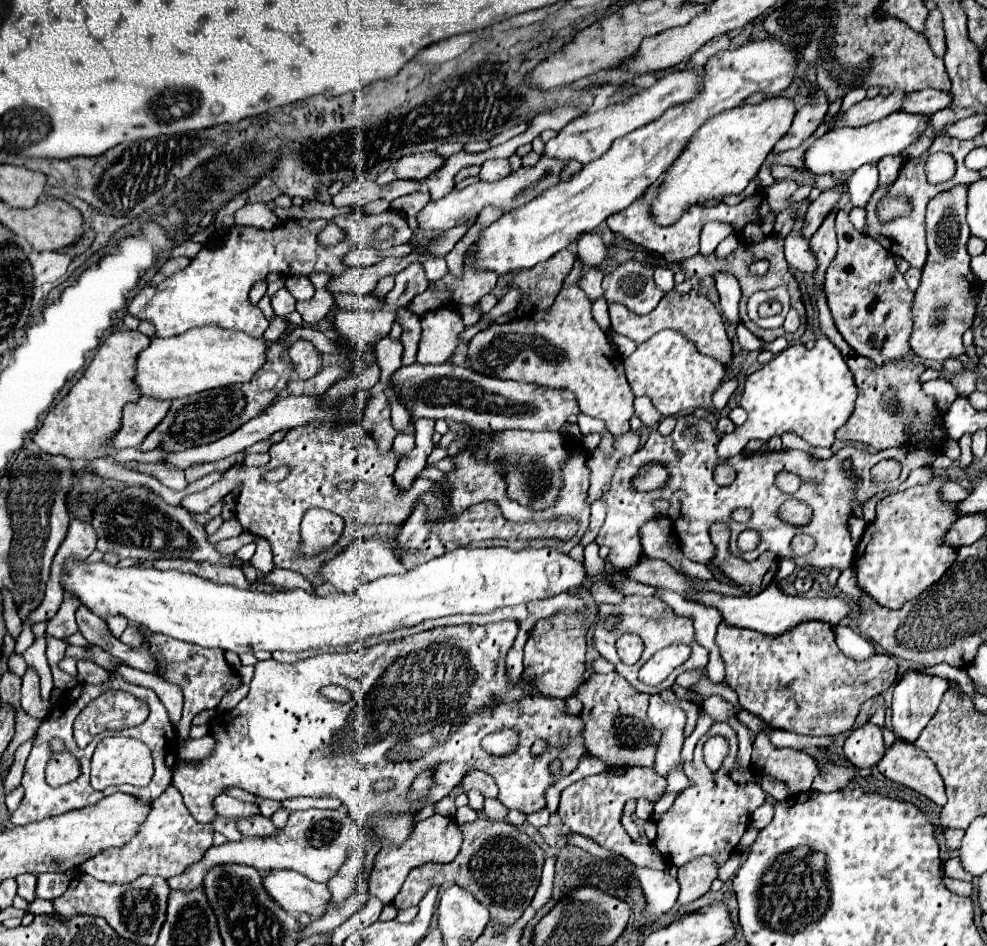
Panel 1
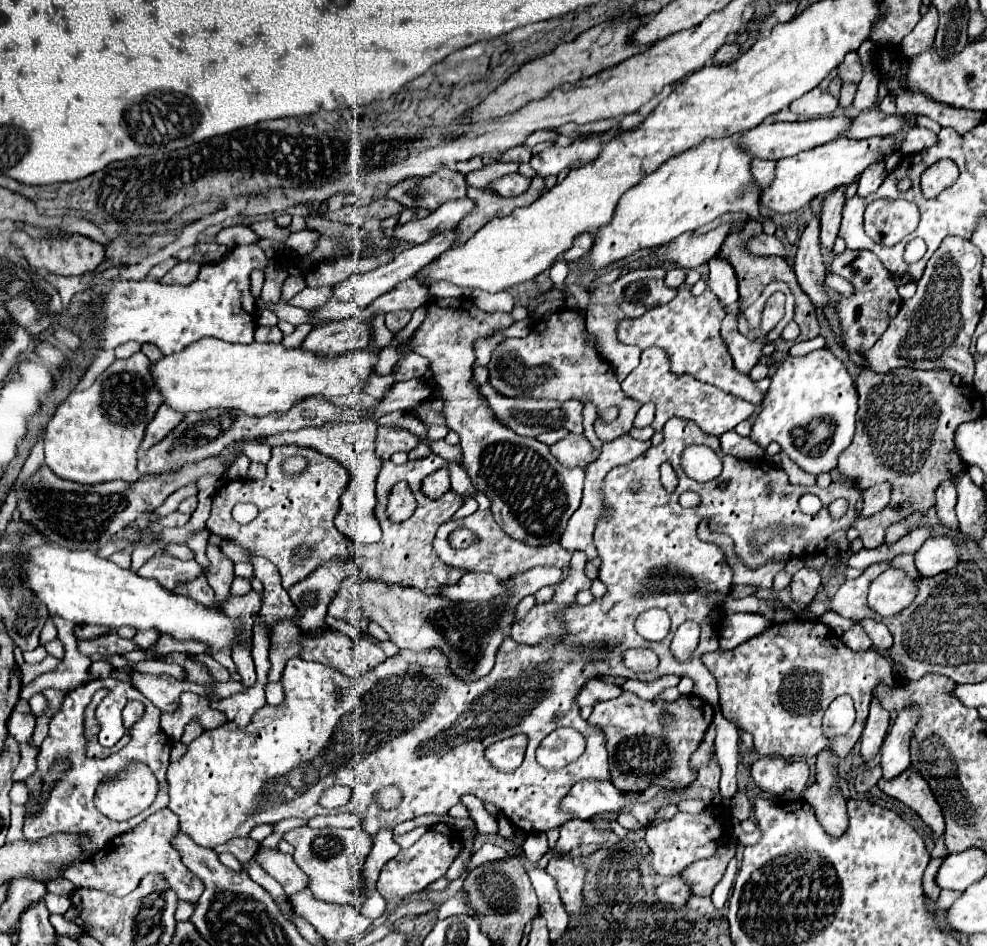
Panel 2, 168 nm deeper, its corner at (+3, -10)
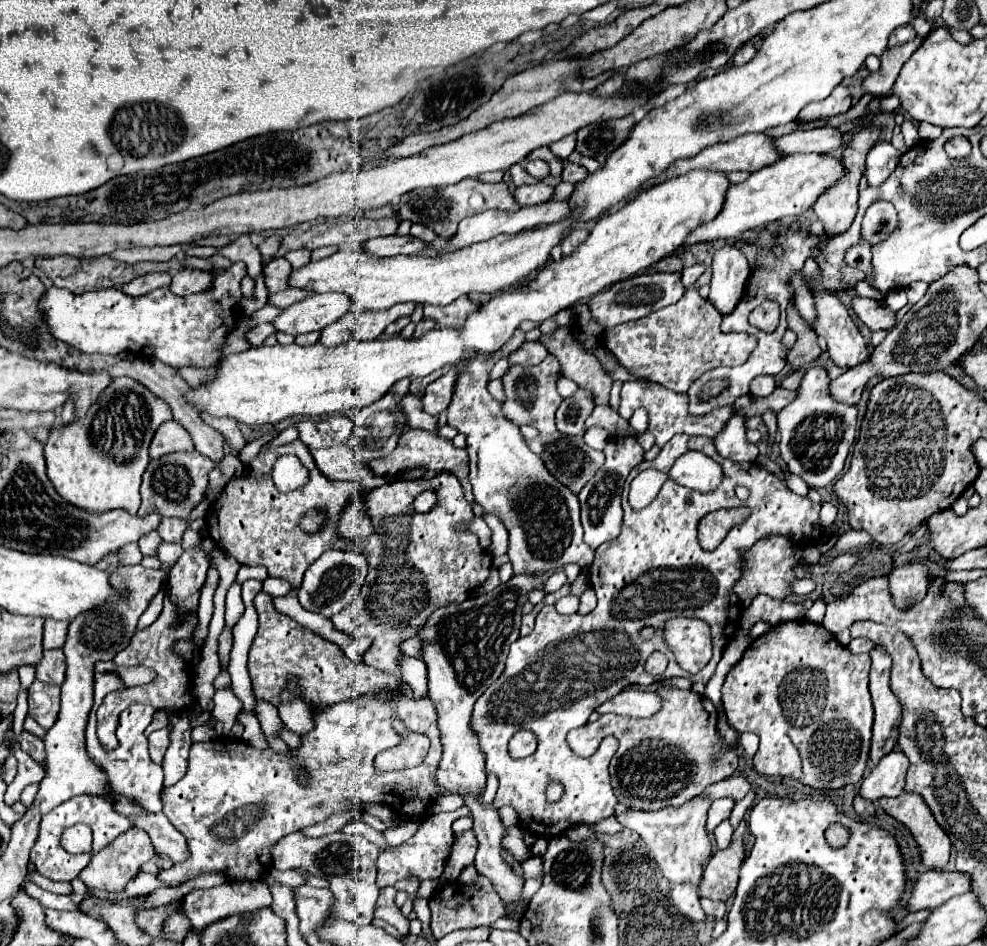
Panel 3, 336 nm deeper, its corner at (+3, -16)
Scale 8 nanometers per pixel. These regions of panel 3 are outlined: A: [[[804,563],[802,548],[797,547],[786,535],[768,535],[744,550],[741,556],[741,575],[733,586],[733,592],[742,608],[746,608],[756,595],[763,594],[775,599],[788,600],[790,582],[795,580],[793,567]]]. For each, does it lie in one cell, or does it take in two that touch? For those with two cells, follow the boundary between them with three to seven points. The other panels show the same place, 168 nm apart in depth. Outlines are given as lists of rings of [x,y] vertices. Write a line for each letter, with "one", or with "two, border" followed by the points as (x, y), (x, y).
A: one

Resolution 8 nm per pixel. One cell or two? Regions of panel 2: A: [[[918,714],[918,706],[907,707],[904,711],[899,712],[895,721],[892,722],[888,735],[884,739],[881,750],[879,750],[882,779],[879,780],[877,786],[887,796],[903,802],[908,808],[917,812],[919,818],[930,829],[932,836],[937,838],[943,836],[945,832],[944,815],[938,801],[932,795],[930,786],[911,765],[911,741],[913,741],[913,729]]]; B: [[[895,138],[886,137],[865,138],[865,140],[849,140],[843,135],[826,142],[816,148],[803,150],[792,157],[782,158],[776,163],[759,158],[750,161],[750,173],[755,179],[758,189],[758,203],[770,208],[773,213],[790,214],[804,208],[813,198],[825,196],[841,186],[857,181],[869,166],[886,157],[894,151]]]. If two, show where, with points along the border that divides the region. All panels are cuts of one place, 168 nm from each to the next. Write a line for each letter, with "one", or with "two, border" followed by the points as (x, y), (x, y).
A: two, border (911, 766), (894, 779), (882, 779)
B: two, border (776, 163), (773, 179), (769, 184), (756, 182)

